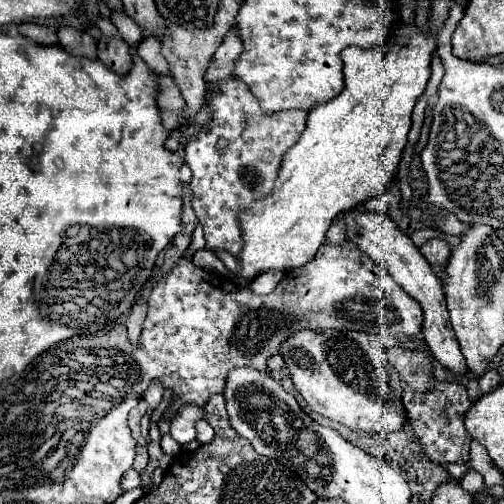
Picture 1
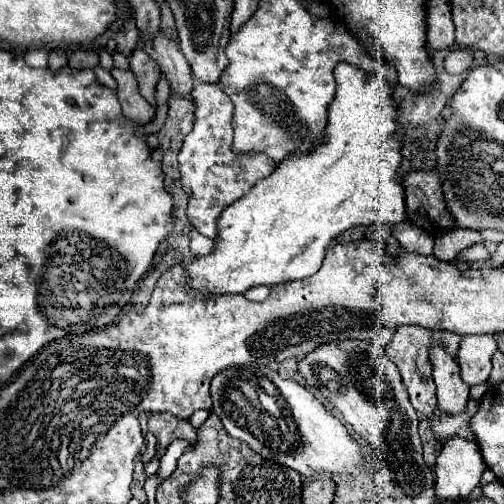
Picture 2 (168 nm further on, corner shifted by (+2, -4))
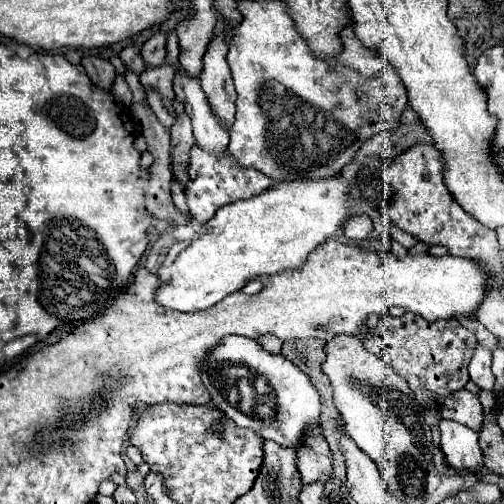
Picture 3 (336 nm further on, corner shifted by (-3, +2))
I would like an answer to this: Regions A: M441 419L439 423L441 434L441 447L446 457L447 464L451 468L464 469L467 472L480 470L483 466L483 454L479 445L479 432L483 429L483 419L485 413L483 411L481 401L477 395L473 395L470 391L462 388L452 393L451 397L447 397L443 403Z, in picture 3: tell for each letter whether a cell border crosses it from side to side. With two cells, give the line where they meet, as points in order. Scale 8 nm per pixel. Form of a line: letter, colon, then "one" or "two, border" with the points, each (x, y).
A: two, border (443, 418), (453, 419), (478, 432)

